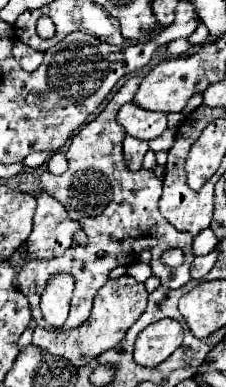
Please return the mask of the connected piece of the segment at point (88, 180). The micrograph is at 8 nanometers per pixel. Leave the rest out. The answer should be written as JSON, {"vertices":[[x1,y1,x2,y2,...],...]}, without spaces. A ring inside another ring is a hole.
{"vertices":[[131,77,115,95,113,99,107,103,107,107,103,109,103,113,97,115,95,121,91,123,85,123,85,127,79,129,79,133,71,139,71,145,67,149,67,161,69,161,69,169,61,175,61,177,55,177,51,173,43,173,41,175,41,191,45,191,47,195,53,195,55,199,59,199,63,203,63,207,67,209,69,217,77,223,81,223,83,231,87,233,87,245,85,247,73,247,69,249,65,255,57,257,57,259,51,259,51,261,27,261,19,275,17,275,17,287,19,291,29,299,31,303,31,311,33,311,33,319,37,325,43,327,43,315,41,315,41,309,39,309,39,297,45,289,45,281,49,279,49,275,53,273,73,273,75,277,75,293,73,293,73,303,71,303,69,316,63,326,63,331,67,329,75,329,79,327,87,315,91,315,91,303,93,303,93,297,95,293,105,285,109,279,109,273,111,269,119,267,119,265,133,265,133,261,139,257,141,251,149,249,153,253,153,259,151,259,151,267,153,267,153,275,157,275,161,279,161,285,169,287,169,289,179,289,181,285,185,285,191,275,189,275,189,265,193,261,193,251,191,251,191,243,193,243,193,237,189,233,183,233,183,231,177,231,167,219,161,217,159,209,157,209,157,203,159,203,159,197,161,197,161,179,155,177,155,173,151,171,129,171,127,165,125,165,125,159,123,159,123,139,125,139,125,131,121,125,117,125,115,121,115,115,117,111,121,109,121,105,129,103,137,91,137,85,139,85,141,77],[103,249,107,251,107,255,103,259,97,257,97,251],[167,249,181,249,185,259,183,259,183,265,179,267,167,267,161,263,161,255,167,251]]}

